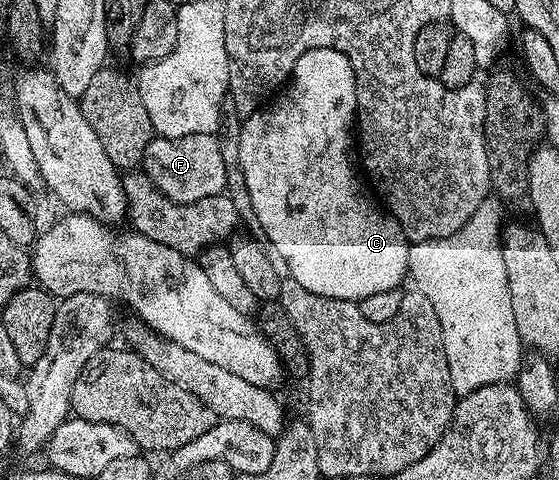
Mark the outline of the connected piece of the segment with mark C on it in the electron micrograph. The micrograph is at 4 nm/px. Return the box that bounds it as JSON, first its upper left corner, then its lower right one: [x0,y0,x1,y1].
[240,48,409,302]

